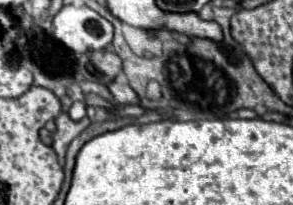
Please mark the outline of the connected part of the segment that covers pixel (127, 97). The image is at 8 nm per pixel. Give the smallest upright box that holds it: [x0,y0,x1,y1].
[105,81,137,105]

